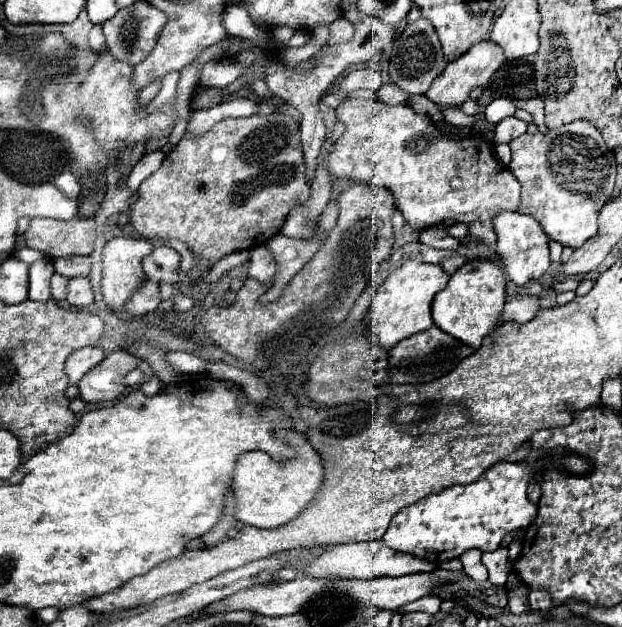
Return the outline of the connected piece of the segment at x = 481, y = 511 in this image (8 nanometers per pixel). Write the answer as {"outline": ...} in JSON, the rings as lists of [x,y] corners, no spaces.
{"outline":[[[545,459],[535,461],[533,465],[527,461],[499,461],[471,485],[453,485],[437,495],[429,495],[407,505],[391,519],[391,525],[383,535],[383,543],[393,551],[411,553],[435,563],[457,559],[473,547],[481,551],[495,551],[505,535],[527,529],[535,521],[537,505],[529,501],[527,487],[531,479],[539,477],[543,465]]]}

